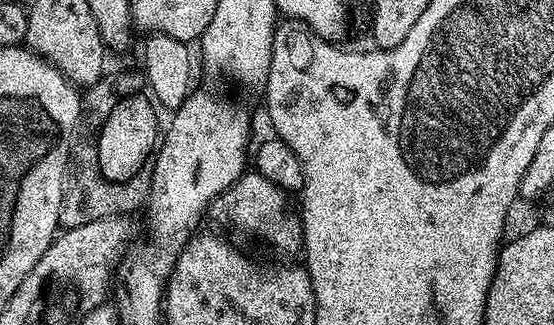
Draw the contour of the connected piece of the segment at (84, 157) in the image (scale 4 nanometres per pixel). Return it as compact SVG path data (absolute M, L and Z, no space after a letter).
M75 138L69 153L68 165L65 166L64 178L61 181L61 201L59 226L79 228L91 221L103 220L104 217L132 215L136 209L147 204L149 198L151 174L146 171L138 172L127 183L108 182L100 173L99 147L97 138Z

